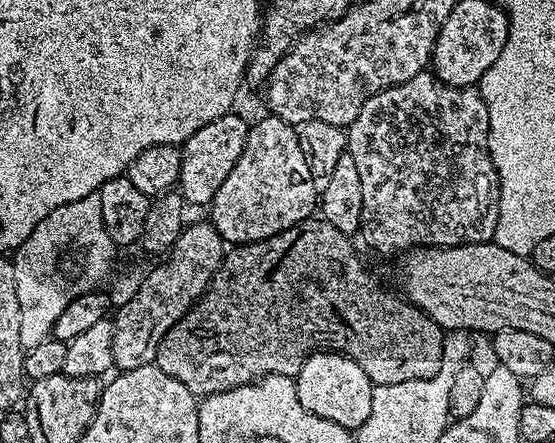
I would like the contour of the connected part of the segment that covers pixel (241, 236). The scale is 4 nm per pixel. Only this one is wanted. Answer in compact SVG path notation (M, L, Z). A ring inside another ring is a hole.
M266 114L259 124L249 125L240 158L210 200L208 220L227 245L257 244L311 219L310 211L315 211L319 200L320 190L312 182L304 150L300 150L297 127Z

